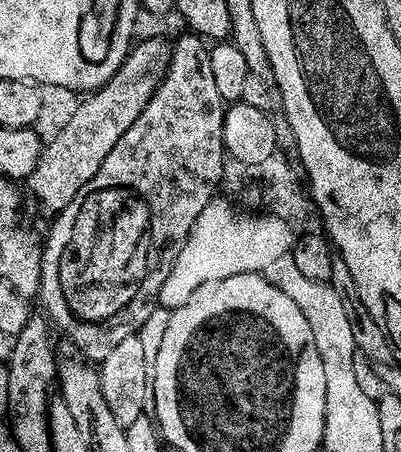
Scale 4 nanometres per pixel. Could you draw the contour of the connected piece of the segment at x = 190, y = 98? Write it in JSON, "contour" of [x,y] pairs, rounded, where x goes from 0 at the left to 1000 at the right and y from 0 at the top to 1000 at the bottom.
{"contour":[[[464,73],[464,80],[459,80],[456,86],[446,91],[444,100],[439,95],[431,102],[429,119],[424,124],[424,159],[414,166],[414,177],[406,179],[404,192],[389,206],[389,215],[384,215],[369,232],[369,241],[359,241],[359,250],[349,259],[349,268],[339,268],[339,277],[329,277],[329,285],[319,285],[319,294],[309,294],[309,303],[299,312],[299,321],[289,321],[289,330],[279,330],[279,338],[269,347],[269,356],[259,356],[259,365],[249,374],[249,383],[239,383],[239,392],[234,394],[234,398],[229,398],[227,405],[214,412],[212,418],[202,423],[202,427],[195,429],[195,434],[190,436],[190,445],[180,445],[180,454],[170,454],[170,462],[160,462],[155,469],[150,469],[142,482],[137,482],[145,487],[137,489],[135,504],[130,504],[125,511],[120,533],[112,531],[110,538],[110,562],[105,569],[105,626],[155,626],[150,622],[150,595],[155,593],[155,588],[145,584],[145,560],[150,560],[150,529],[165,529],[165,524],[170,524],[175,515],[190,515],[190,498],[195,498],[195,524],[204,524],[207,533],[214,520],[224,520],[224,511],[234,511],[234,502],[254,502],[254,511],[244,511],[244,520],[254,520],[254,529],[264,529],[264,520],[274,520],[274,529],[284,529],[284,520],[294,520],[294,529],[284,529],[284,546],[274,546],[274,573],[284,573],[284,582],[294,582],[294,577],[299,577],[294,569],[299,569],[299,560],[304,560],[304,555],[314,555],[314,560],[319,560],[319,569],[339,564],[339,524],[369,524],[369,529],[379,529],[379,533],[394,533],[394,540],[406,549],[416,546],[421,560],[434,569],[441,569],[444,564],[466,555],[466,538],[471,533],[474,518],[481,511],[481,502],[494,489],[499,489],[499,476],[509,469],[509,462],[516,462],[519,454],[531,447],[539,440],[539,434],[546,429],[546,425],[541,423],[549,423],[549,416],[554,414],[554,394],[559,392],[559,365],[564,352],[569,350],[564,314],[559,312],[559,277],[564,274],[564,250],[569,237],[566,230],[554,226],[554,217],[549,215],[549,195],[539,190],[539,177],[534,164],[529,162],[529,126],[524,124],[524,115],[526,106],[516,102],[516,97],[506,93],[506,88],[496,84],[496,80],[481,73]]]}

